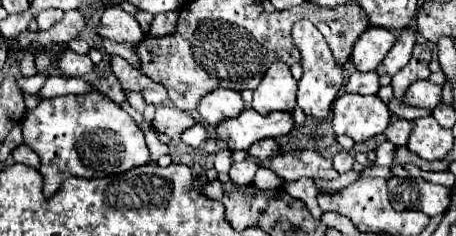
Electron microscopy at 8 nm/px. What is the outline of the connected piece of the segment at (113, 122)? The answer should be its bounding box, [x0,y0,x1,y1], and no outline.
[22,90,152,198]

